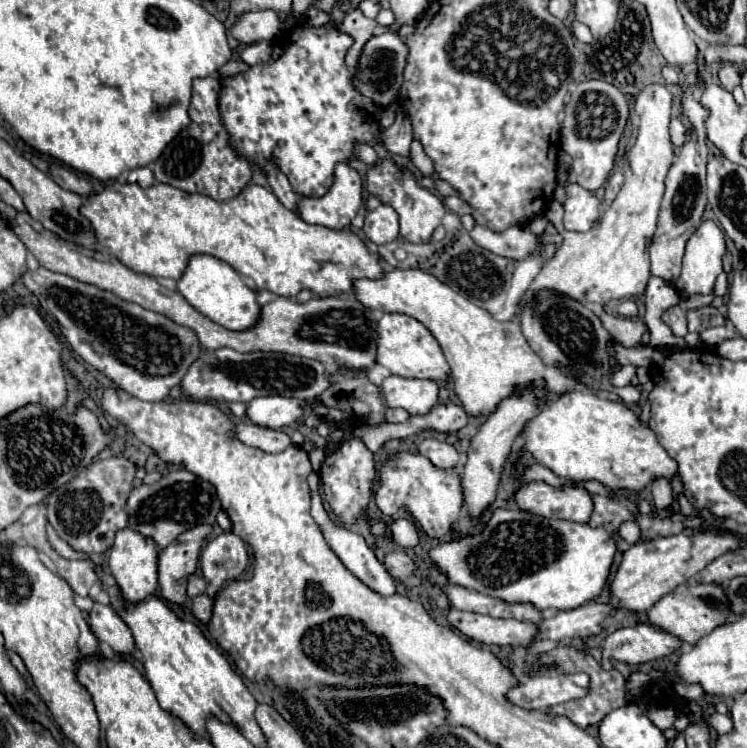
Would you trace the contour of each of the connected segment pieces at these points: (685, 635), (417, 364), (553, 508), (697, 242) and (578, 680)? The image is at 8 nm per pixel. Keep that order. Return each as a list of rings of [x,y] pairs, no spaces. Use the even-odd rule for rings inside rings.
[[[680,584],[674,592],[662,596],[650,610],[648,610],[650,624],[680,636],[684,642],[694,644],[698,638],[710,634],[716,626],[730,622],[730,606],[726,606],[726,596],[722,586],[710,586],[710,584]]]
[[[384,314],[378,320],[376,332],[378,332],[376,362],[386,366],[392,374],[404,376],[404,378],[430,378],[436,382],[446,380],[450,366],[442,354],[442,348],[432,336],[432,332],[416,318],[406,314]]]
[[[530,482],[516,490],[514,500],[522,510],[544,518],[588,522],[592,514],[592,498],[578,486],[554,488],[544,482]]]
[[[712,220],[702,222],[686,244],[682,274],[676,288],[686,294],[710,294],[716,276],[722,272],[724,252],[726,240],[720,226]]]
[[[586,674],[530,676],[512,686],[506,694],[506,700],[526,710],[548,710],[554,704],[564,704],[574,698],[582,698],[586,690]]]

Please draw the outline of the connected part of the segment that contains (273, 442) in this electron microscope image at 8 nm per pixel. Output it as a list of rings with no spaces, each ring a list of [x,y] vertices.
[[[238,420],[234,424],[234,436],[246,444],[260,448],[264,452],[282,452],[286,446],[290,446],[290,436],[284,430],[272,430],[264,426],[256,426],[244,420]]]

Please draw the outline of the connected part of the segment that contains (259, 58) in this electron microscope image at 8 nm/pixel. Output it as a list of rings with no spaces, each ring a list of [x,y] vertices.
[[[260,41],[244,48],[241,60],[248,66],[269,61],[273,50],[273,44],[267,41]]]

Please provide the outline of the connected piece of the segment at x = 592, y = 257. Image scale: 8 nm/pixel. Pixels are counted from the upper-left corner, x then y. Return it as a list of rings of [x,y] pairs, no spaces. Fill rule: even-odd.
[[[650,84],[638,94],[636,114],[640,118],[640,126],[632,148],[624,156],[624,186],[590,234],[568,232],[563,226],[563,205],[553,200],[547,206],[545,216],[562,234],[562,244],[524,292],[516,308],[516,316],[522,316],[526,308],[536,310],[536,294],[540,290],[550,290],[582,304],[601,304],[607,313],[614,313],[619,303],[632,296],[640,296],[646,290],[646,282],[650,278],[648,250],[656,232],[658,208],[664,196],[664,178],[674,158],[674,146],[668,134],[670,108],[672,94],[664,84]]]

